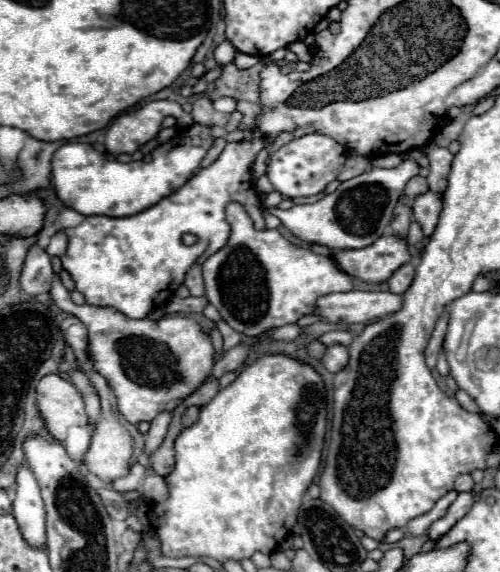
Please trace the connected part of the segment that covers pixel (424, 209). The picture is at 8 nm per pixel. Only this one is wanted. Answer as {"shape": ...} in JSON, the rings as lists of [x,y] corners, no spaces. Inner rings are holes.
{"shape":[[[427,191],[425,195],[419,195],[411,203],[411,209],[413,209],[415,221],[423,229],[423,235],[429,237],[435,231],[435,225],[437,225],[439,213],[441,213],[441,195],[437,195],[433,191]]]}

